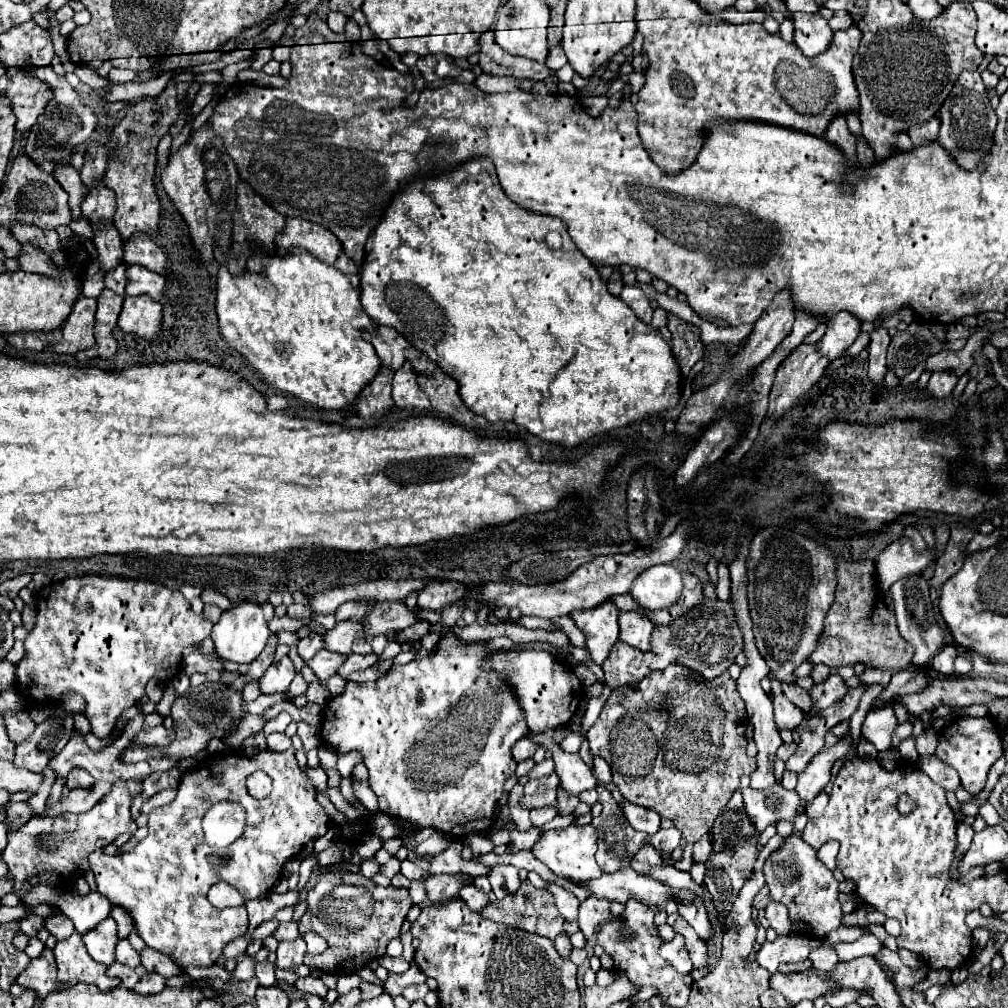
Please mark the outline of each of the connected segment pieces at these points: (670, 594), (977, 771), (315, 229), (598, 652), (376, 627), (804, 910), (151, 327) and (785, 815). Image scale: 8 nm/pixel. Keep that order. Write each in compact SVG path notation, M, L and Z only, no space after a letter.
M655 565L643 571L631 585L631 595L645 609L667 609L675 605L683 591L681 571L673 565Z
M961 717L943 729L937 745L937 757L959 773L961 785L973 795L977 795L985 787L987 771L1001 755L1003 755L1003 739L995 729L993 717L983 717L983 719Z
M287 217L285 227L285 239L293 239L295 245L305 245L305 249L319 261L333 265L339 255L343 253L343 247L331 231L327 231L321 225L315 225L311 221L303 219L291 219Z
M605 601L599 607L575 611L571 617L575 625L585 633L587 649L591 651L593 661L603 665L619 639L619 609L613 601Z
M405 601L377 603L375 609L365 615L367 637L371 639L373 635L379 635L379 633L383 633L387 637L393 637L395 631L411 627L415 621L419 621L417 607L409 609L405 605Z
M789 835L783 843L783 847L775 849L763 867L767 887L771 891L771 899L787 905L789 915L795 923L795 931L799 933L811 933L811 929L817 929L815 933L819 937L825 937L829 931L837 929L841 925L841 905L837 901L837 881L833 873L819 861L817 851L807 845L801 837Z
M147 295L125 297L123 311L119 315L119 327L127 333L135 333L149 341L159 341L163 323L163 307Z
M775 783L769 789L747 787L743 789L743 801L757 831L763 831L773 823L777 825L779 821L793 821L801 803L797 791L785 789L781 783Z

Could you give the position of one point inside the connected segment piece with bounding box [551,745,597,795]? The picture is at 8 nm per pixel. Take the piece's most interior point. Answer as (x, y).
(575, 775)

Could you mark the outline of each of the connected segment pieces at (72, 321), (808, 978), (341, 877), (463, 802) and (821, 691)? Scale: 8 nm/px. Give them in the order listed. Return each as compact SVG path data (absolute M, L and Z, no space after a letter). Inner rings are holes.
M83 297L75 301L73 311L63 325L63 341L53 345L55 353L75 355L77 351L83 351L95 345L95 337L93 337L95 307L97 307L95 299Z
M823 971L811 973L773 973L771 975L771 989L781 993L789 1003L799 1003L803 999L817 999L825 995L829 989L837 989L827 981Z
M329 871L307 895L309 911L299 921L299 931L317 931L329 943L329 949L319 955L305 955L305 965L325 971L349 975L363 969L369 961L385 955L391 939L399 937L401 925L411 909L411 895L405 887L377 887L361 873Z
M443 629L443 635L441 635L437 647L427 657L411 661L407 665L393 665L381 679L377 679L373 683L353 683L353 681L349 681L343 695L333 697L327 703L327 707L323 711L325 721L321 725L321 737L339 755L349 753L349 751L359 751L363 755L363 763L369 769L369 787L375 791L375 795L379 799L379 811L381 813L405 819L403 823L411 825L415 829L435 827L443 833L451 833L453 837L465 837L469 833L485 833L487 835L487 829L491 829L493 819L495 819L495 805L503 795L503 783L515 773L515 767L517 767L517 761L511 755L511 747L515 745L517 739L521 739L529 733L525 713L519 707L519 699L517 699L513 687L497 671L485 669L491 655L493 655L493 651L489 649L489 645L477 643L477 641L475 643L465 643L451 629ZM417 689L421 689L421 695L423 695L421 705L417 705Z
M829 675L829 679L821 685L815 685L811 689L813 695L813 707L811 711L823 711L827 707L831 707L835 701L839 701L845 693L847 693L847 685L843 681L841 675Z

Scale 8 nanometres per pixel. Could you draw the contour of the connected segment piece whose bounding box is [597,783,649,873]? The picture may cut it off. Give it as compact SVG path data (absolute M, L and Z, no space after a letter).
M599 783L597 785L599 803L603 803L601 813L601 825L599 825L599 849L597 849L597 865L603 873L615 873L619 869L631 867L631 859L635 857L635 851L649 845L649 835L635 831L627 819L623 819L623 813L619 811L619 805L615 803L611 791Z

